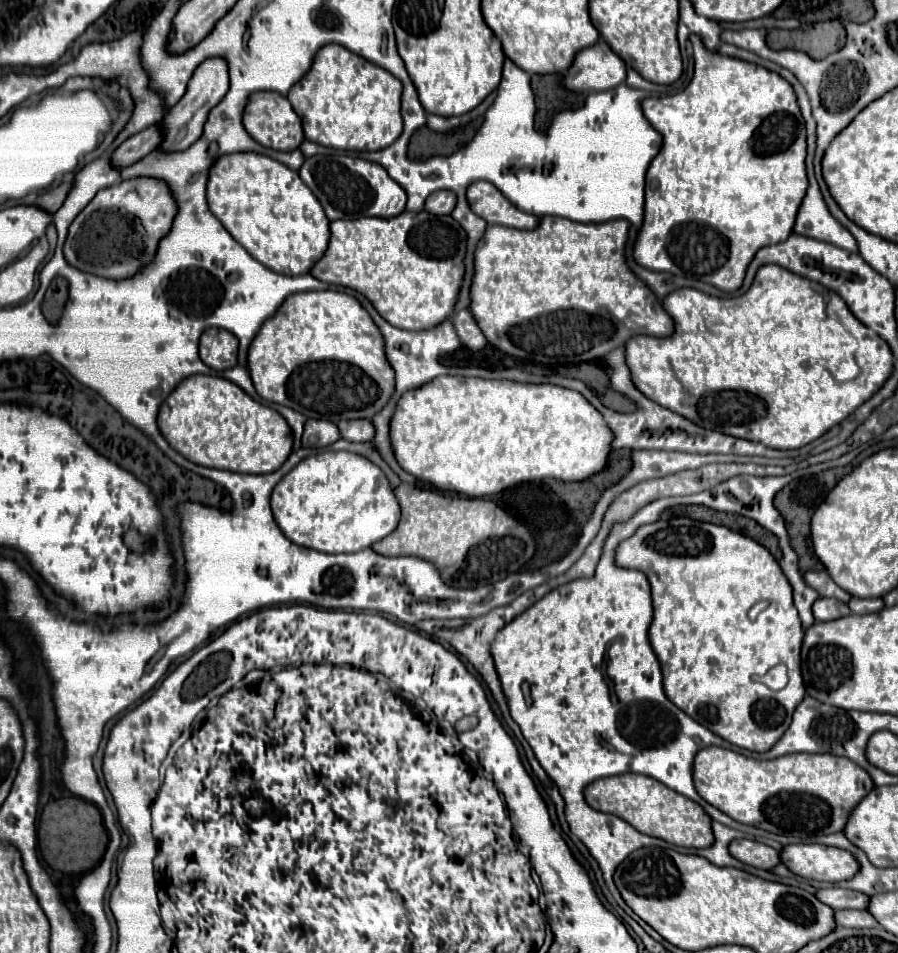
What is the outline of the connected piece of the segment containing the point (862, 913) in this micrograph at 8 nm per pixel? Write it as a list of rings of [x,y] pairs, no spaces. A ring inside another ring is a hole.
[[[837,910],[835,920],[847,928],[875,928],[879,922],[869,914],[869,910]]]

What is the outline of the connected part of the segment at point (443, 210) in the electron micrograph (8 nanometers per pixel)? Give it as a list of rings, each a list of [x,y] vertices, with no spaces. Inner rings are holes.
[[[451,190],[433,192],[425,202],[425,210],[431,214],[451,214],[453,206],[457,206],[457,194]]]

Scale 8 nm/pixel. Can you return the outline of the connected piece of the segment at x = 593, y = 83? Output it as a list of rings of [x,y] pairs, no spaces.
[[[599,40],[595,46],[581,50],[565,76],[569,90],[611,90],[625,82],[627,64],[609,44]]]

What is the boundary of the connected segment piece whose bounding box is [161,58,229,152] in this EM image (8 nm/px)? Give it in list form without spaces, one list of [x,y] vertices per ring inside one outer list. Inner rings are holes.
[[[209,58],[195,70],[193,78],[189,80],[185,96],[179,100],[179,104],[169,108],[169,112],[161,120],[161,126],[165,130],[165,142],[161,144],[163,150],[169,150],[169,152],[185,150],[189,144],[193,144],[195,140],[201,138],[201,130],[203,130],[203,124],[205,124],[205,118],[207,118],[209,110],[213,106],[217,106],[217,102],[221,102],[221,98],[229,90],[229,72],[227,72],[227,68],[229,66],[223,58]]]

